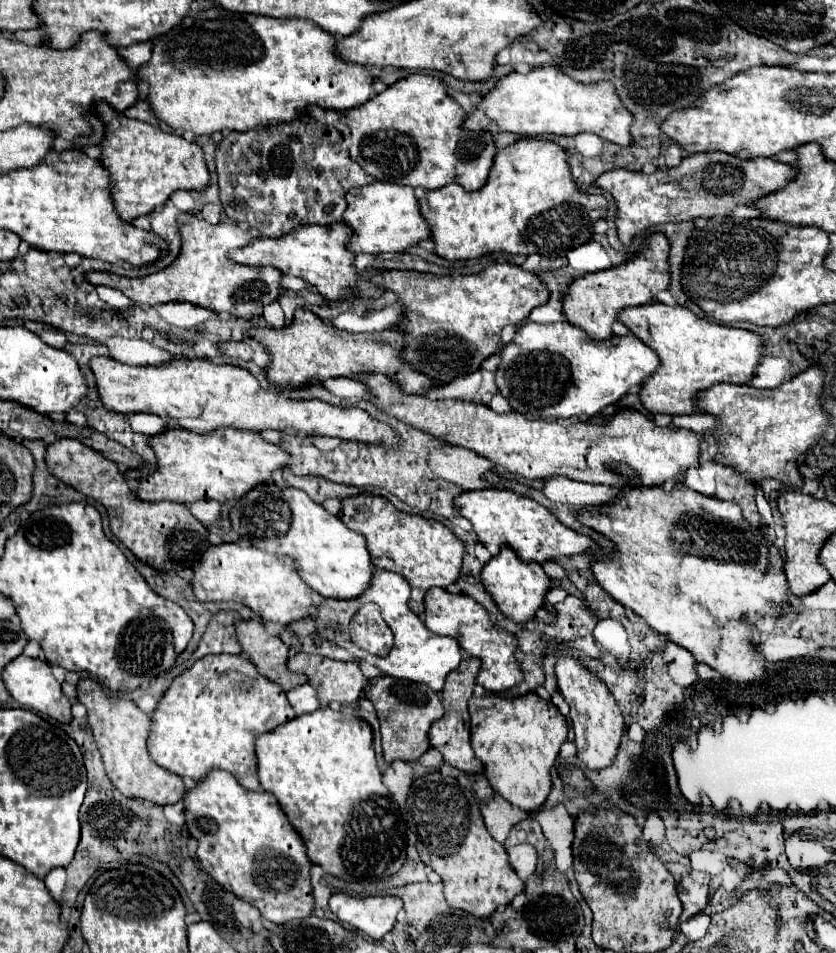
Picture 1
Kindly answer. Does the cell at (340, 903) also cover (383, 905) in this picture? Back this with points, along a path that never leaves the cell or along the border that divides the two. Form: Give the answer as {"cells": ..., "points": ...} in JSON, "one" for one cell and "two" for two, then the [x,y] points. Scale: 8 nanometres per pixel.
{"cells":"one","points":[[364,912]]}

